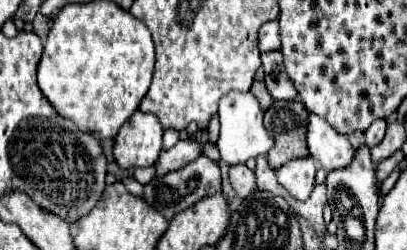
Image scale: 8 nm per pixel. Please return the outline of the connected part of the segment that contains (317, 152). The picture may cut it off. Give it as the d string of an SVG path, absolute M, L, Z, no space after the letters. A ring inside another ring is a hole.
M309 113L307 149L317 165L333 171L345 167L345 163L351 163L351 151L355 147L347 137L339 135L323 117Z

